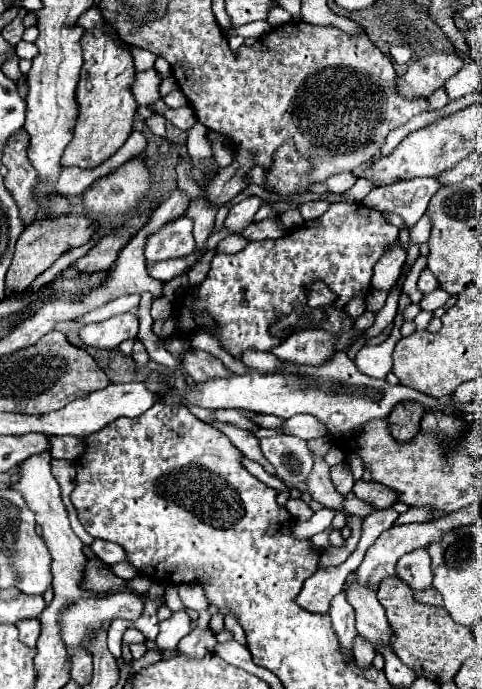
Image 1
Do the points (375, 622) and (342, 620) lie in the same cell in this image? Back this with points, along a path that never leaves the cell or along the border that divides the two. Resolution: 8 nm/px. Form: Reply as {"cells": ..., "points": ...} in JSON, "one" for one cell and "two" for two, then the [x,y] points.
{"cells":"two","points":[[357,576],[345,587],[345,597],[352,610],[354,610],[355,627],[358,634]]}

